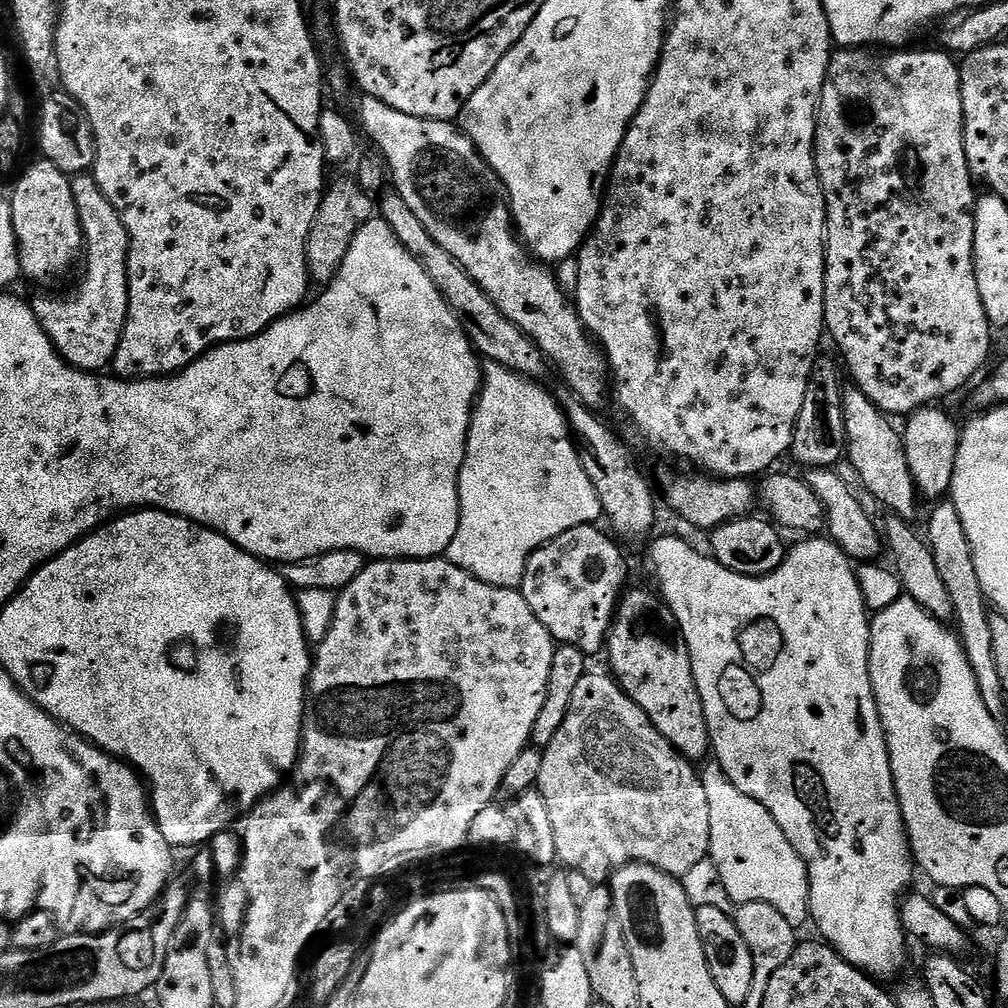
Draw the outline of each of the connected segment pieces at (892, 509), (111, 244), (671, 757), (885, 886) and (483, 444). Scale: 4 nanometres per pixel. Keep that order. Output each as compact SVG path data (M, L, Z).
M849 387L844 392L845 438L847 440L846 460L852 463L858 479L876 500L881 500L889 513L912 518L916 512L918 493L916 483L910 474L910 462L906 462L904 437L891 424L885 413L860 388Z
M81 174L71 177L74 206L78 206L78 218L84 235L84 251L82 268L84 277L76 288L76 293L69 300L47 300L40 296L31 301L34 314L42 326L42 330L56 347L56 352L70 366L81 368L84 372L103 373L112 363L118 350L118 342L122 338L122 330L128 317L128 231L114 206L102 194L102 186L98 186L95 176Z
M586 674L582 678L582 682L578 682L578 686L574 686L574 698L570 698L570 710L566 714L566 722L562 722L562 730L558 730L558 734L554 734L554 742L550 742L548 747L543 749L544 758L542 760L542 774L540 775L540 782L538 791L546 798L546 806L550 809L550 819L554 821L554 842L558 845L556 851L557 861L562 865L565 864L565 869L573 872L581 872L586 874L586 878L592 880L593 885L600 886L611 877L613 872L620 868L624 868L627 864L649 864L658 870L662 870L666 874L681 878L686 875L688 870L693 869L698 862L709 859L708 847L710 846L710 805L706 803L706 786L702 779L701 773L698 771L697 765L693 761L687 760L685 756L681 756L674 746L670 746L670 742L666 742L666 738L662 738L662 734L658 734L658 730L650 722L650 718L642 710L642 706L638 706L629 696L624 693L624 689L620 687L619 683L611 675L592 676L593 674Z
M657 535L652 544L652 572L660 579L662 599L672 611L676 626L684 637L690 662L694 666L694 678L706 722L712 739L712 752L715 763L750 798L762 802L766 810L778 822L782 834L794 846L794 850L803 858L808 867L808 885L810 886L811 923L821 932L823 943L828 944L846 962L850 962L861 972L867 972L873 978L892 976L904 968L904 959L908 956L909 937L904 931L904 922L900 914L902 897L912 884L914 857L912 846L908 843L908 827L904 824L904 815L900 809L900 799L896 793L896 779L892 773L892 763L888 753L888 740L884 736L884 727L880 721L880 711L870 678L870 646L872 645L872 621L862 590L856 577L853 561L839 544L828 538L804 538L796 549L785 555L782 566L765 576L743 576L726 570L711 555L691 548L684 540L676 536Z
M489 363L483 369L482 376L480 395L472 414L472 425L468 431L466 458L462 462L462 470L460 471L460 521L458 522L458 534L454 534L454 542L450 542L446 558L454 566L474 574L474 578L478 578L482 582L493 584L499 588L519 589L524 583L524 571L528 565L528 559L542 545L548 544L562 534L566 534L566 530L574 530L583 524L596 524L604 516L604 511L598 502L598 494L594 490L594 482L590 482L590 474L586 474L586 470L580 461L580 452L573 441L572 433L568 426L568 417L562 411L561 401L559 399L556 401L543 388L543 383L530 380L527 376L520 375L519 372L512 372L508 368L503 368L500 364Z

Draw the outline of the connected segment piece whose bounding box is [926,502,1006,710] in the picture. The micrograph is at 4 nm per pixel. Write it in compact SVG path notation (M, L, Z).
M940 502L933 508L936 509L928 520L926 543L934 554L938 574L942 574L942 582L946 582L946 588L950 590L950 600L955 610L954 626L958 631L960 645L964 647L964 653L970 662L970 670L974 670L982 702L986 702L988 708L999 710L1004 704L1006 693L1002 688L1002 678L999 677L995 662L994 641L990 635L990 603L985 596L982 582L979 581L977 567L974 566L970 540L955 504Z

